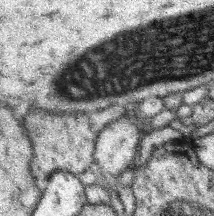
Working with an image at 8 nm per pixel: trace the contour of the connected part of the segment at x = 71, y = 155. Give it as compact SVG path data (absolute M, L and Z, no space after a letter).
M115 104L94 112L68 112L62 116L30 112L23 118L28 134L35 145L35 158L32 159L32 172L37 184L43 184L58 171L82 174L84 170L93 169L96 162L96 145L100 134L108 124L118 120L126 112L124 105Z

